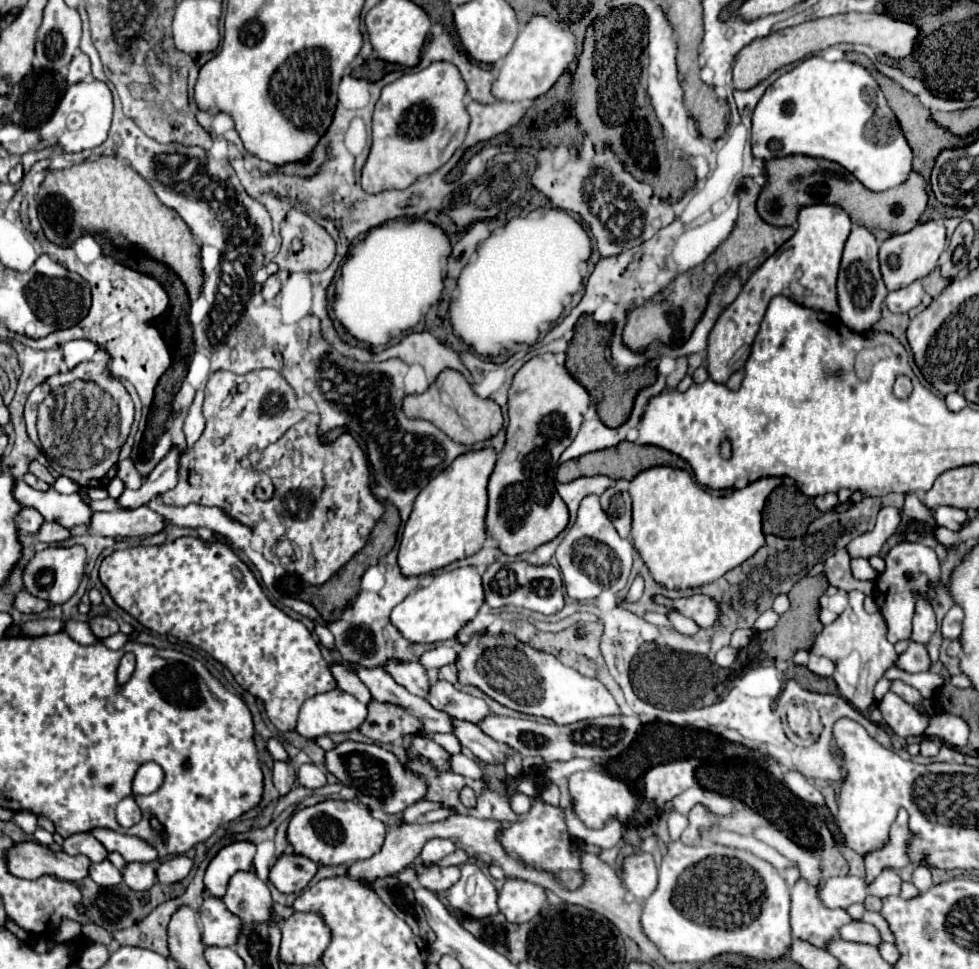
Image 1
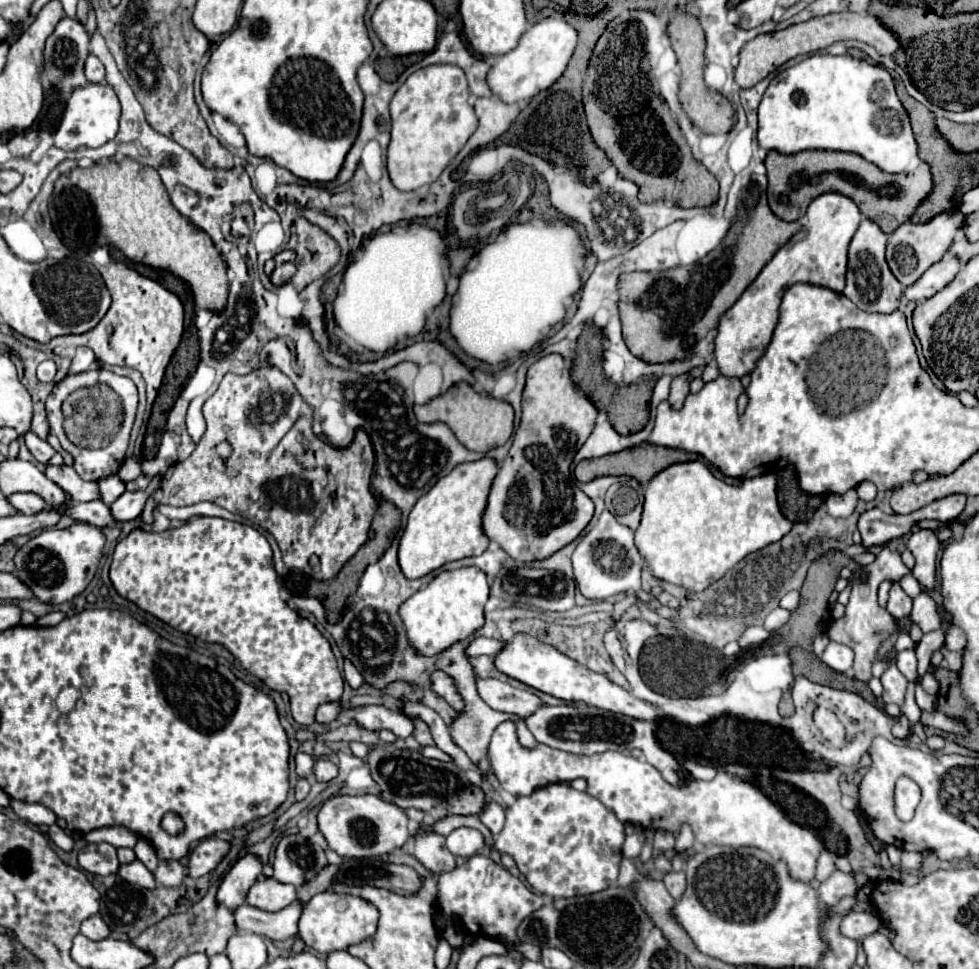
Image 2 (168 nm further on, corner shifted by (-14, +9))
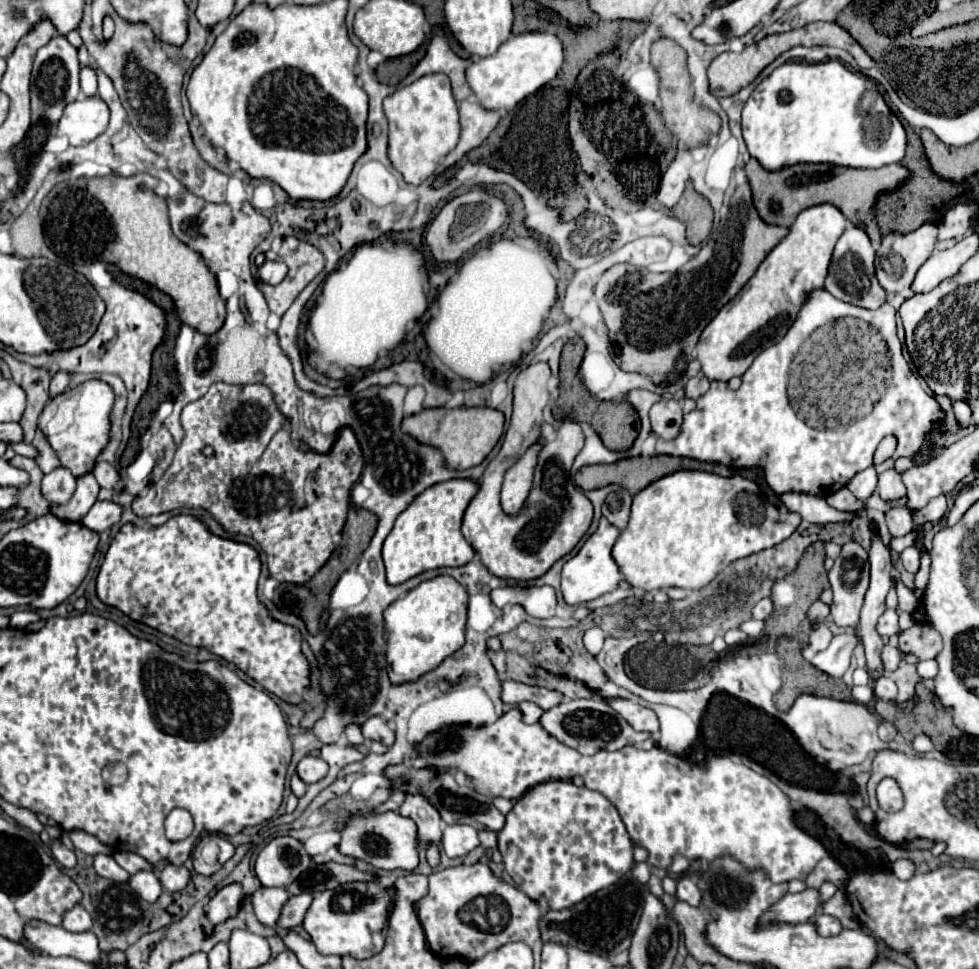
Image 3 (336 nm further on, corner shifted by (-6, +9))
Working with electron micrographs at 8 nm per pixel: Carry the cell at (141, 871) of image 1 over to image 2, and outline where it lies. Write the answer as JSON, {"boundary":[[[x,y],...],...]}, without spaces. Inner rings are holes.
{"boundary":[[[158,861],[158,867],[154,871],[156,883],[164,887],[176,887],[186,877],[186,867],[180,861]]]}

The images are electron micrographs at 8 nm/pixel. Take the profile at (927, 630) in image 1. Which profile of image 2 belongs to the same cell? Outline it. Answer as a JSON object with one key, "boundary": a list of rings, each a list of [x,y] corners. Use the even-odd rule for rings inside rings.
{"boundary":[[[922,529],[910,535],[908,549],[912,551],[916,565],[912,569],[914,579],[928,591],[936,587],[936,553],[940,549],[940,543],[936,539],[936,533],[930,529]]]}

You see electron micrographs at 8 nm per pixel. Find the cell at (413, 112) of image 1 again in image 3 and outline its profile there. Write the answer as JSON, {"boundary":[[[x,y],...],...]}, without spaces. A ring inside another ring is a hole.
{"boundary":[[[442,73],[420,77],[408,87],[398,89],[384,99],[384,113],[388,119],[388,157],[392,165],[404,175],[406,183],[420,185],[430,177],[438,161],[454,149],[460,137],[458,105],[454,101],[450,79]]]}

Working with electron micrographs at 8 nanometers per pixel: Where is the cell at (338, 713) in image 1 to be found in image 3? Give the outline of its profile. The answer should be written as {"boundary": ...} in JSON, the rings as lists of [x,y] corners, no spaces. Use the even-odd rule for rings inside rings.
{"boundary":[[[370,717],[364,725],[362,725],[362,733],[364,733],[364,737],[366,739],[370,739],[370,741],[380,741],[380,743],[384,743],[386,747],[390,747],[392,743],[394,743],[394,731],[392,731],[392,727],[388,725],[388,721],[386,719],[382,719],[382,717]]]}

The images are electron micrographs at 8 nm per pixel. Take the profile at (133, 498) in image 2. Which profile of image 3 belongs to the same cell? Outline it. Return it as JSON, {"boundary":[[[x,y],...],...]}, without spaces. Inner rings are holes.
{"boundary":[[[96,501],[92,509],[86,513],[86,517],[82,519],[82,525],[86,525],[88,529],[94,529],[96,533],[102,533],[110,529],[114,523],[118,523],[120,515],[122,515],[120,505],[112,501]]]}

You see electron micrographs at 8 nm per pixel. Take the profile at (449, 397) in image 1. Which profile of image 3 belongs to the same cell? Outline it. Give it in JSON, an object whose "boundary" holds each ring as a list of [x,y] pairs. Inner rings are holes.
{"boundary":[[[488,407],[424,409],[404,419],[402,431],[424,445],[434,445],[442,453],[448,469],[464,471],[468,467],[480,465],[488,457],[488,453],[496,447],[504,431],[504,415],[498,409],[488,409]]]}

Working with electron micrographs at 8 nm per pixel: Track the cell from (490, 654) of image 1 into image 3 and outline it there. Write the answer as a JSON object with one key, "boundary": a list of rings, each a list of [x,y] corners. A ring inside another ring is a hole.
{"boundary":[[[606,699],[612,709],[616,709],[636,731],[648,731],[648,733],[658,733],[658,717],[652,709],[642,707],[634,701],[628,699]]]}

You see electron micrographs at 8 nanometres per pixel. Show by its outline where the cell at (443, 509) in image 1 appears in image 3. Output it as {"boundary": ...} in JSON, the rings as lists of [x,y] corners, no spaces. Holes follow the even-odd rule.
{"boundary":[[[450,479],[428,487],[420,493],[412,505],[402,511],[394,523],[394,529],[384,541],[382,559],[386,565],[386,581],[390,585],[400,585],[410,577],[438,567],[462,567],[470,563],[476,553],[470,543],[462,537],[462,513],[472,501],[478,487],[468,479]]]}

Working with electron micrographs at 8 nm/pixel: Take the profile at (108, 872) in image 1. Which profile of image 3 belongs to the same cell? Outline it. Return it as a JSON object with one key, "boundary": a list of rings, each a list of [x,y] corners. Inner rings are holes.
{"boundary":[[[138,871],[136,875],[132,875],[130,879],[130,887],[146,901],[150,903],[156,903],[156,899],[162,895],[162,883],[158,881],[158,875],[156,873],[150,873],[150,871]]]}

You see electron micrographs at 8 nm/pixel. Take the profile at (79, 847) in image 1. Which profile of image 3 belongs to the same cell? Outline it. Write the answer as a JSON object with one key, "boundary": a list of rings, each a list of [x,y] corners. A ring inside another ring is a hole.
{"boundary":[[[114,853],[114,859],[120,867],[124,867],[128,873],[138,873],[138,871],[154,871],[154,865],[146,861],[144,857],[138,857],[136,853]]]}

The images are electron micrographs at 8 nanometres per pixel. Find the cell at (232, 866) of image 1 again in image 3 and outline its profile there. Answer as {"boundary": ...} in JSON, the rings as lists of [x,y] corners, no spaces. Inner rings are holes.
{"boundary":[[[226,885],[222,887],[208,903],[208,919],[218,925],[232,917],[232,907],[240,907],[242,887],[240,885]]]}

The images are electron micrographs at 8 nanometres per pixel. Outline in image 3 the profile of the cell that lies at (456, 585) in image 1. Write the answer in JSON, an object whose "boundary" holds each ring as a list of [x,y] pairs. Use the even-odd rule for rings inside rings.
{"boundary":[[[440,575],[422,581],[408,591],[402,599],[394,601],[384,611],[386,625],[386,667],[390,681],[402,685],[402,681],[418,681],[430,669],[436,669],[446,657],[464,645],[466,631],[468,593],[450,575]]]}

